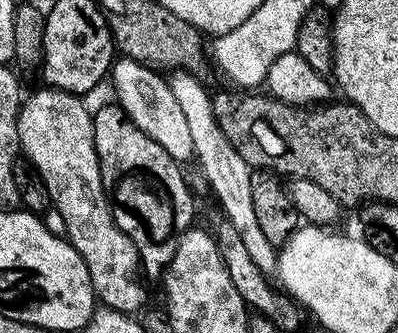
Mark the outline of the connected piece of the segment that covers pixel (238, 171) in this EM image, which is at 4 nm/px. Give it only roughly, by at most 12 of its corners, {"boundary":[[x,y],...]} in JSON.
{"boundary":[[167,76],[200,171],[250,261],[276,275],[277,248],[254,218],[253,168],[214,121],[212,95]]}

